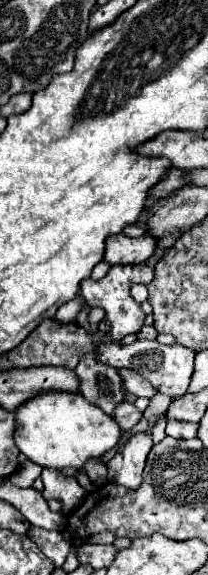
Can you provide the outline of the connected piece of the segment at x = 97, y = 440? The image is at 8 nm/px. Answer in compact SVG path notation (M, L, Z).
M42 393L16 411L16 447L36 465L56 471L64 467L84 467L88 459L102 457L118 443L120 435L122 431L112 417L74 393Z

